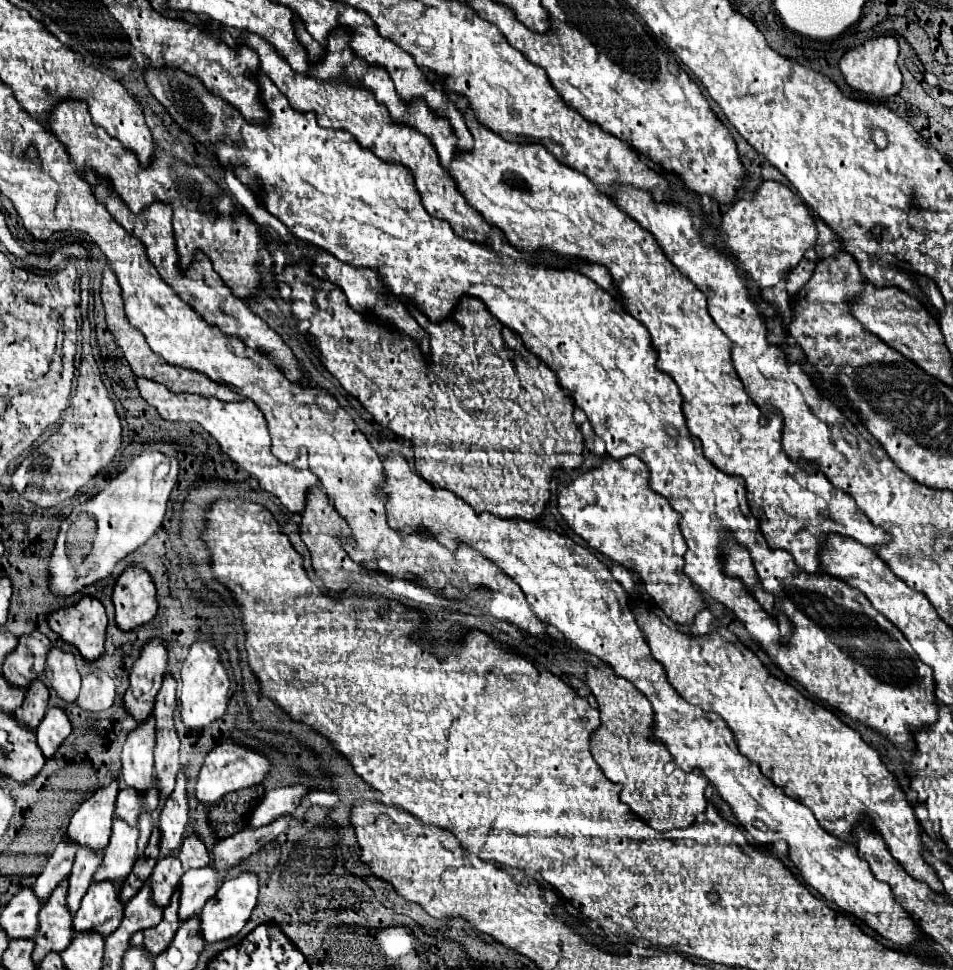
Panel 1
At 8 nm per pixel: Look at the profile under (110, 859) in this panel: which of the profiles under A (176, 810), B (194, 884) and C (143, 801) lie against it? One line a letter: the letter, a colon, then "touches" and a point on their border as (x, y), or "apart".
A: apart
B: apart
C: touches (124, 821)

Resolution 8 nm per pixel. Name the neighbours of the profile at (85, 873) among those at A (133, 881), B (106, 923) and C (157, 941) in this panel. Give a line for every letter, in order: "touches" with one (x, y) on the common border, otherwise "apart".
A: apart
B: touches (81, 899)
C: apart

